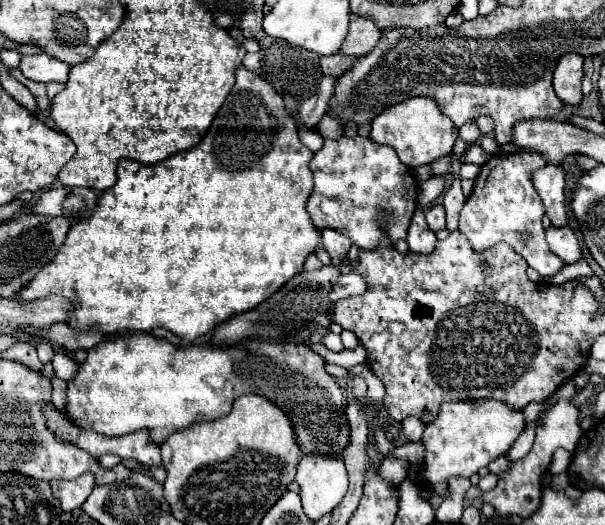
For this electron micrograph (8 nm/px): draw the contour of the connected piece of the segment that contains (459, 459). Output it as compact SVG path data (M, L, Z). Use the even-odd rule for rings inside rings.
M464 400L444 402L432 424L424 428L424 464L420 486L428 484L432 494L448 492L448 478L470 478L482 466L488 466L498 456L504 456L524 428L520 410L510 410L496 400Z

